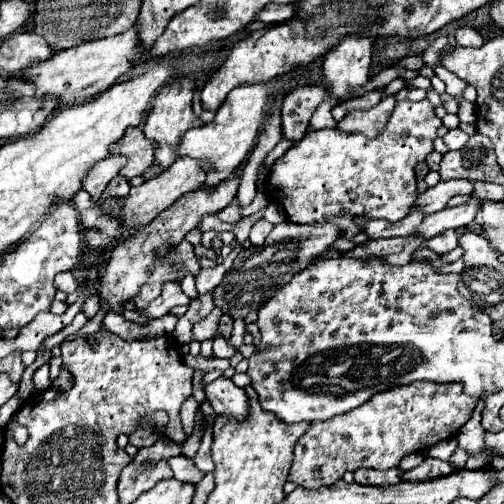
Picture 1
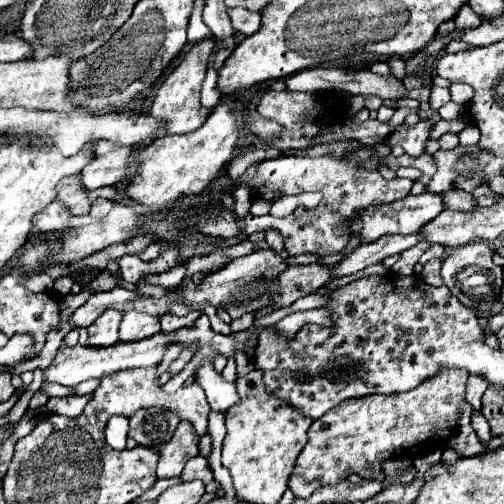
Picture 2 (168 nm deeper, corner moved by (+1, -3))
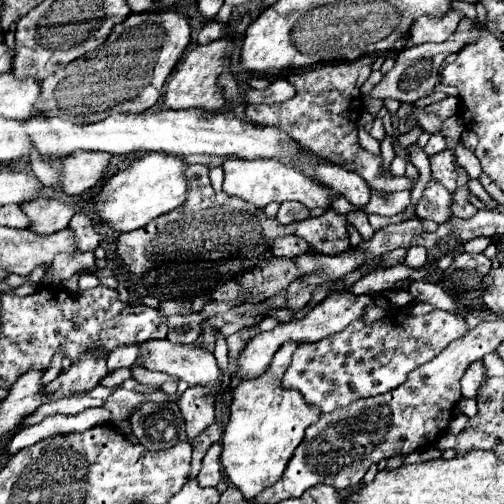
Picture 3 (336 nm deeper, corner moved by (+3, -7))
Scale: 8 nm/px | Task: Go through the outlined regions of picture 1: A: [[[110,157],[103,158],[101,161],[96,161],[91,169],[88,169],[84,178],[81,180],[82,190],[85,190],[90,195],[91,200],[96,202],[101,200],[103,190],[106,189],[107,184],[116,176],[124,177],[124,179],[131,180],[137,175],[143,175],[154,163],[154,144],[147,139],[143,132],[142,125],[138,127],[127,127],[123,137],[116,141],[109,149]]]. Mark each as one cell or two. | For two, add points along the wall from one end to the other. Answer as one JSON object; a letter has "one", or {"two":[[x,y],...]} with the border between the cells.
{"A":{"two":[[110,156],[119,155],[125,160],[125,163],[118,171],[118,175]]}}

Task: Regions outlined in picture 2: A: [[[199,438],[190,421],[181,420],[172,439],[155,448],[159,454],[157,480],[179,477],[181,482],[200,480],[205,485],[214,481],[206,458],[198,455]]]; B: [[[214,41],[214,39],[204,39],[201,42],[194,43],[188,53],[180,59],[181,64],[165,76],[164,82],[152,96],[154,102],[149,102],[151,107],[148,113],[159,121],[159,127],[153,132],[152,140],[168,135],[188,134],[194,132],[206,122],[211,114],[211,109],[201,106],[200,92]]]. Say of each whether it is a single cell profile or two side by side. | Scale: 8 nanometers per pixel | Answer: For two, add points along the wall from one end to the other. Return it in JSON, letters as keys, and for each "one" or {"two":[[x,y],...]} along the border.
{"A":{"two":[[198,456],[195,455],[185,464],[178,474],[179,476]]},"B":"one"}

